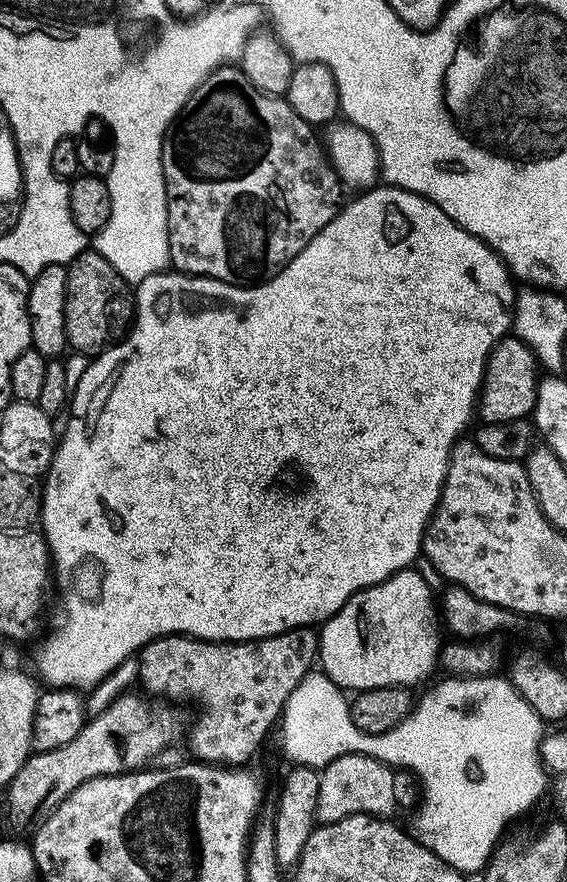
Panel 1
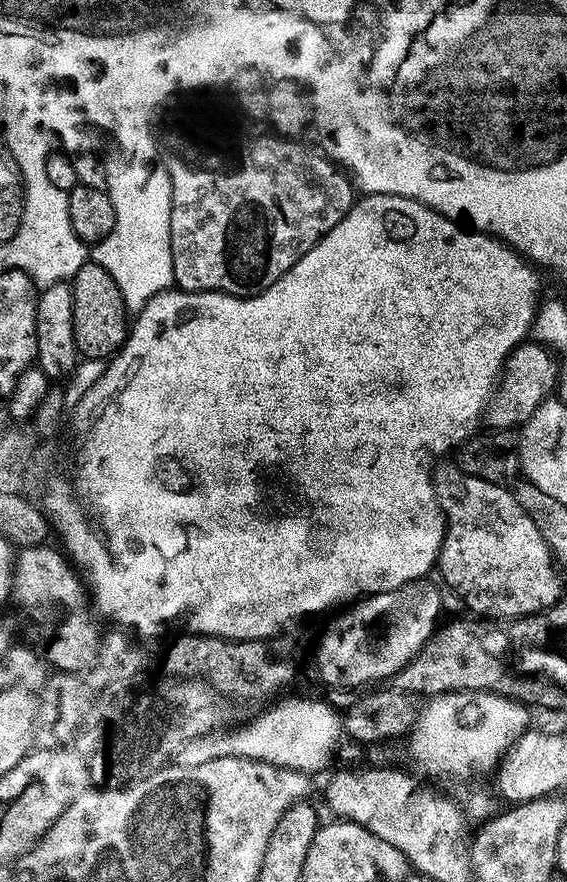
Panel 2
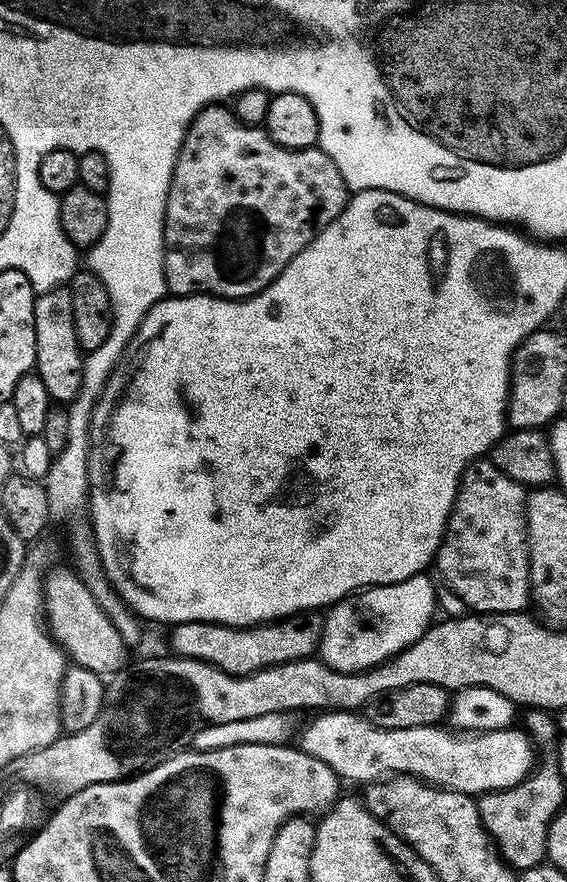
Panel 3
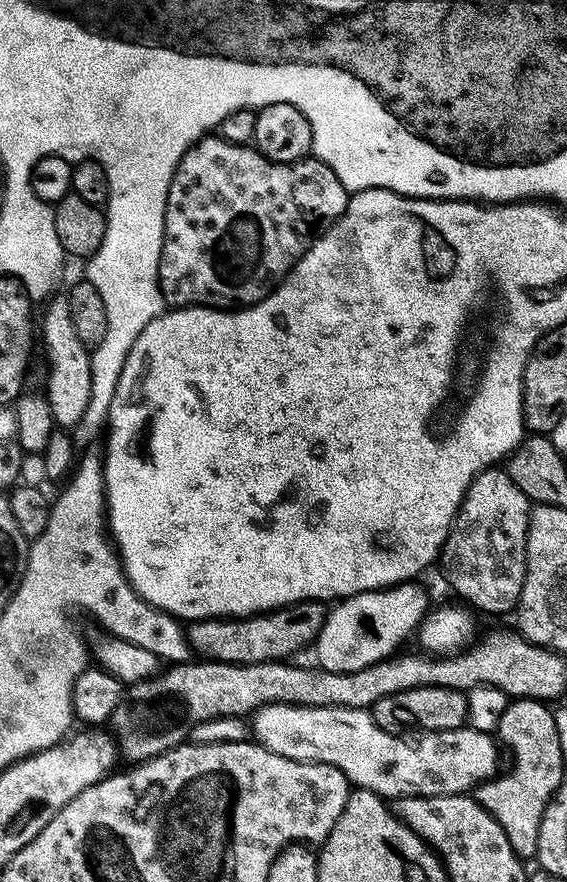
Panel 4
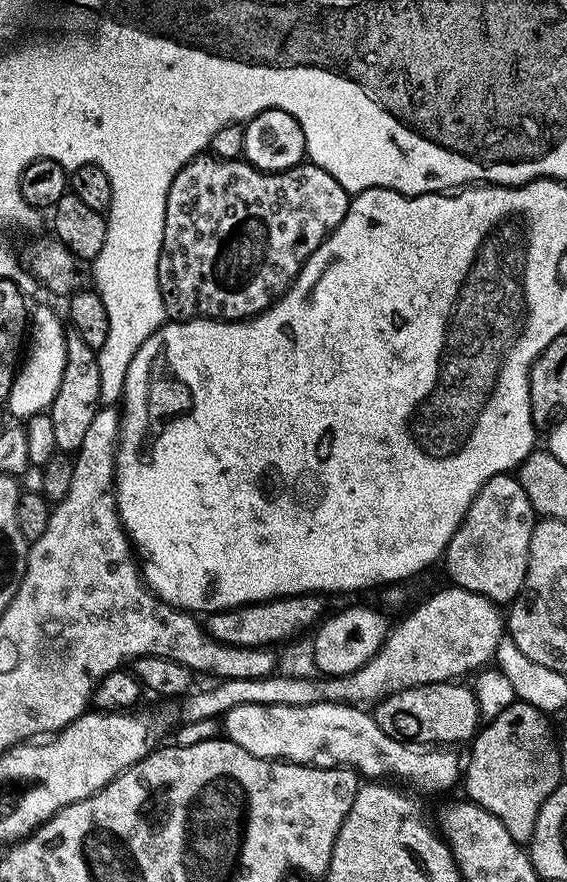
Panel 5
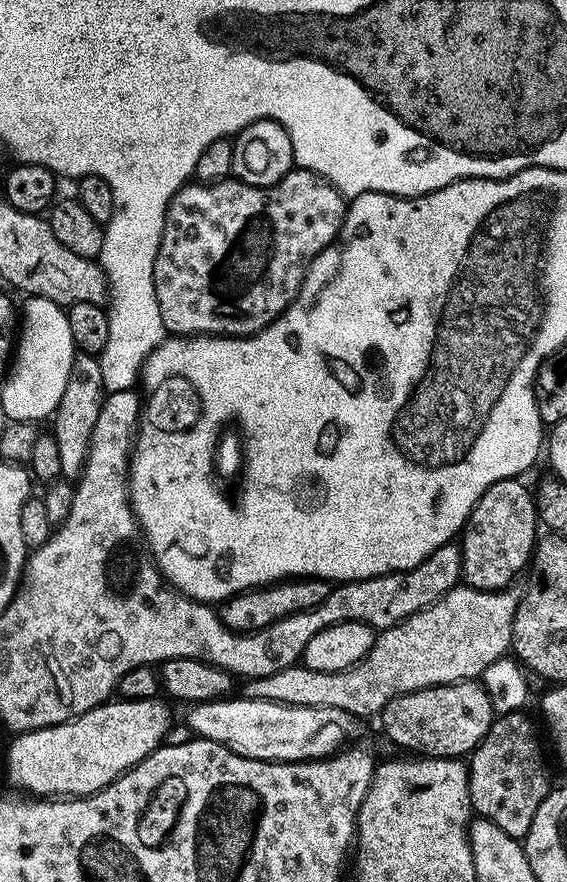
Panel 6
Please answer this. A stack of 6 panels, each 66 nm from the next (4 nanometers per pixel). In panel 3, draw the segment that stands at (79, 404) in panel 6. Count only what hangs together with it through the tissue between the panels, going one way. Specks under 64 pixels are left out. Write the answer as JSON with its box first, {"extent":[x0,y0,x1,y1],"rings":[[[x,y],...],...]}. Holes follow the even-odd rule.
{"extent":[34,286,84,406],"rings":[[[57,286],[39,293],[34,302],[34,338],[36,339],[35,375],[42,378],[46,394],[53,402],[67,406],[82,386],[84,356],[74,334],[74,302],[68,286]]]}

